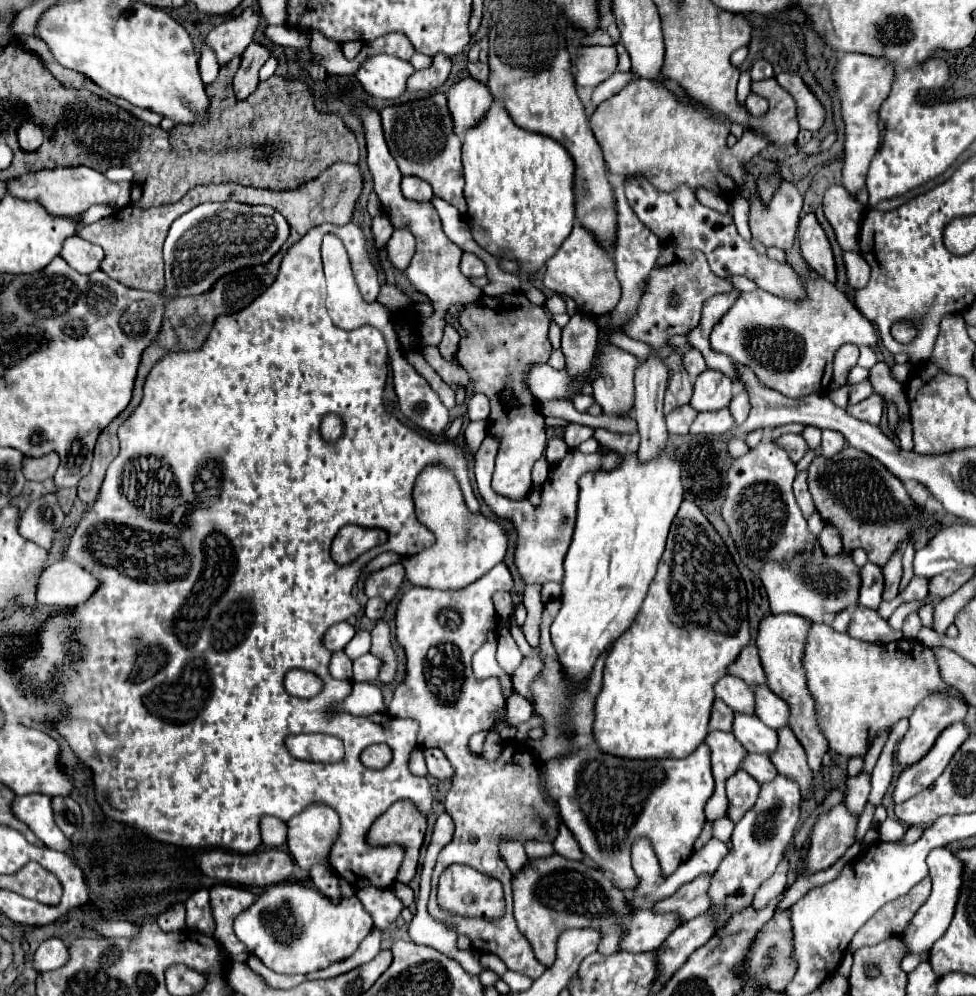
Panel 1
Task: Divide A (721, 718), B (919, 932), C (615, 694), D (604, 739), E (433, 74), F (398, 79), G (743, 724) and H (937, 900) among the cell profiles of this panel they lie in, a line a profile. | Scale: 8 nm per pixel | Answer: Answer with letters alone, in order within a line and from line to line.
A
B H
C D
E
F
G

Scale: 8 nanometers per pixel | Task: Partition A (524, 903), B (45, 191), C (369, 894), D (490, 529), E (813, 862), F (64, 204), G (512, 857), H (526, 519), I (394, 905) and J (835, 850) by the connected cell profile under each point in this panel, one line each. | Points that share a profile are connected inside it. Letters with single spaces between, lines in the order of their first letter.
A
B F
C I
D
E J
G
H

